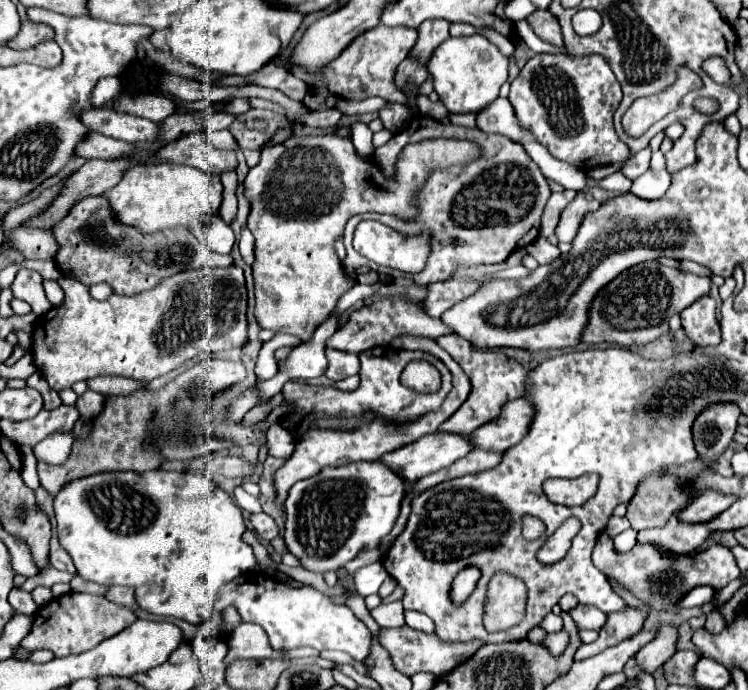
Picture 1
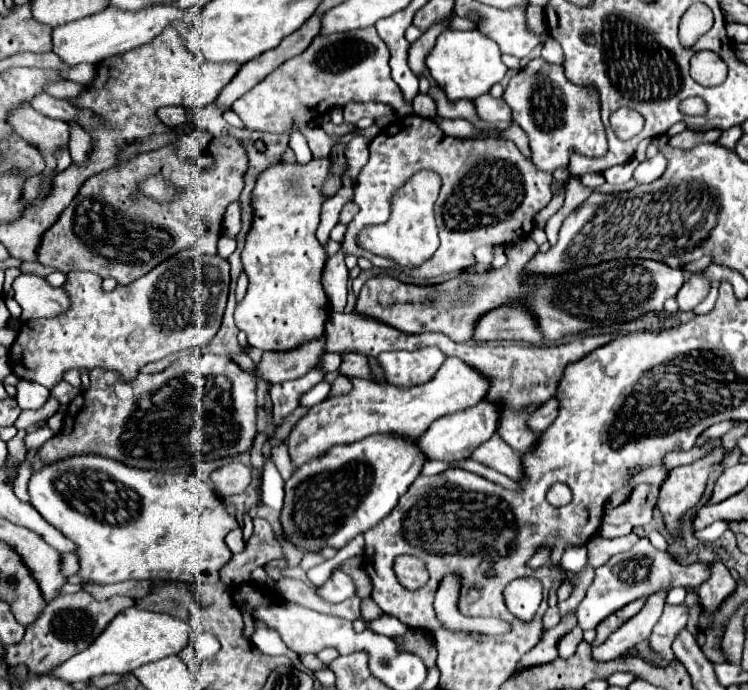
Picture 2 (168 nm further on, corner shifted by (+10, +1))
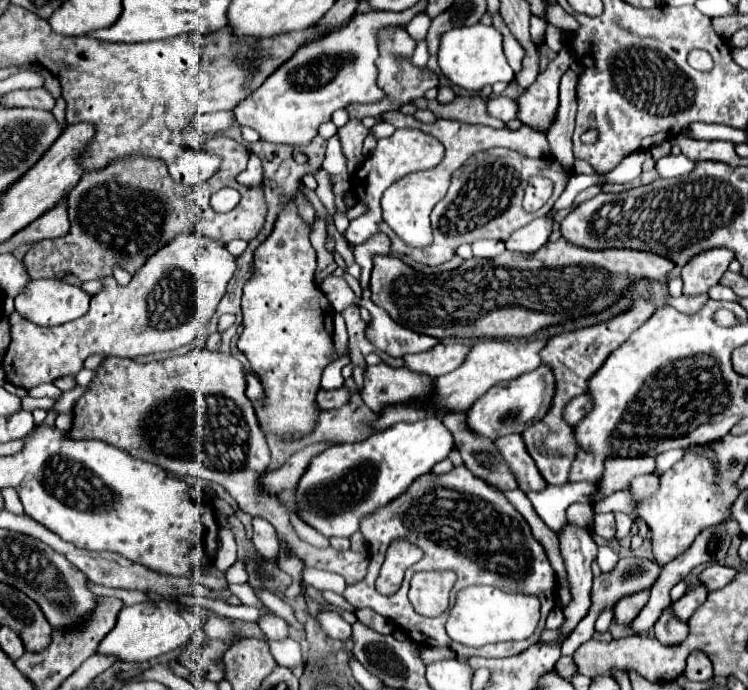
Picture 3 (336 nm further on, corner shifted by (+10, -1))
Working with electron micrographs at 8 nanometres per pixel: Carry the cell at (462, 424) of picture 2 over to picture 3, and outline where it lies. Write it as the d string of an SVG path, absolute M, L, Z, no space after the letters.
M539 365L531 373L523 373L517 379L501 381L491 387L471 409L469 409L469 425L477 429L477 433L485 433L485 437L503 437L511 433L523 433L531 423L541 421L555 397L555 377L549 365Z

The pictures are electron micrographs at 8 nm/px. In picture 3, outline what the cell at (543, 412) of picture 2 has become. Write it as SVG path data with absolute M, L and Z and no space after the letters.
M589 395L575 397L573 401L569 401L569 409L565 409L565 421L569 421L569 425L577 425L581 421L581 417L585 417L589 413L591 407L593 407L593 403L591 403Z

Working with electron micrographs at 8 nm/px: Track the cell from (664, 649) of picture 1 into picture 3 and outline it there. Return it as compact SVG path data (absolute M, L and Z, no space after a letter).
M697 585L689 589L679 601L673 603L673 611L677 613L677 617L681 617L681 621L687 621L693 615L693 611L707 599L707 593L709 591L705 589L705 585Z

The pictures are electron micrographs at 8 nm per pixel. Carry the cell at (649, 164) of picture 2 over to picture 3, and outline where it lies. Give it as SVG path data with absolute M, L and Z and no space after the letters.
M665 155L657 161L657 171L661 177L679 177L689 175L695 169L695 161L685 155Z

